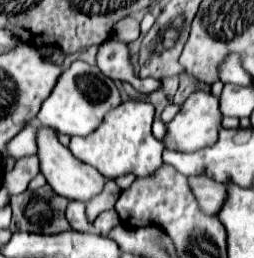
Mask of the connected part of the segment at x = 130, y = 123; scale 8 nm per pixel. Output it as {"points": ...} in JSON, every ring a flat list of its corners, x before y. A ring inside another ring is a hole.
{"points":[[127,100,119,104,107,118,103,120,103,126,95,130,95,134,89,134,87,138,77,138,73,136,69,142,71,154,99,170,105,178,119,178,125,174,135,174,137,178,153,176,161,166,163,166,163,142,159,142,151,134,151,124,153,124,153,104,145,100]]}

